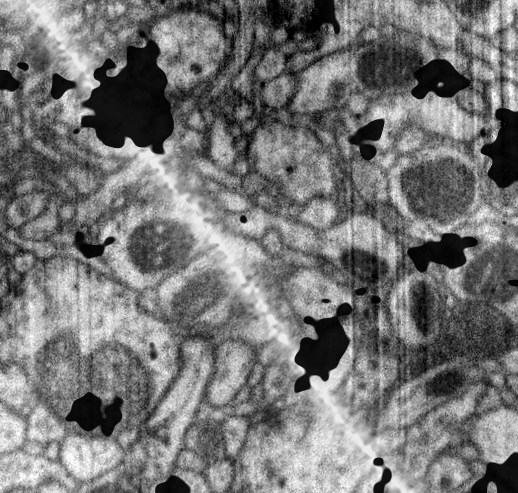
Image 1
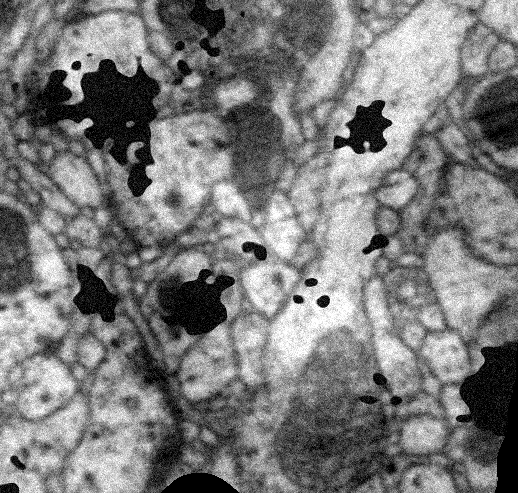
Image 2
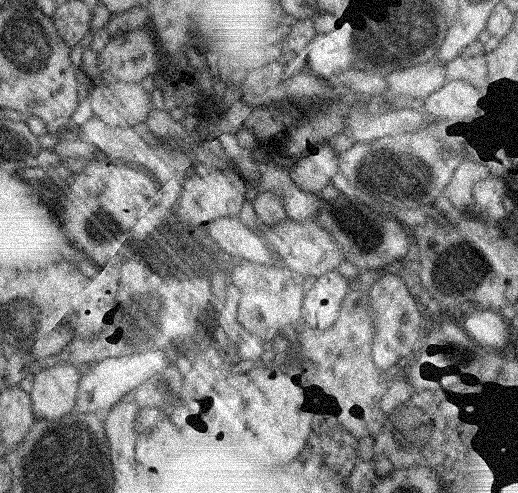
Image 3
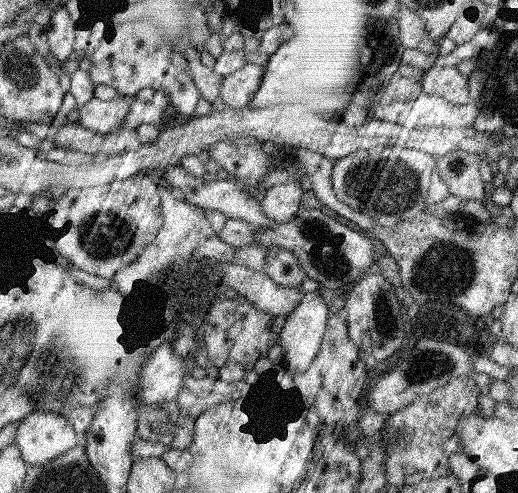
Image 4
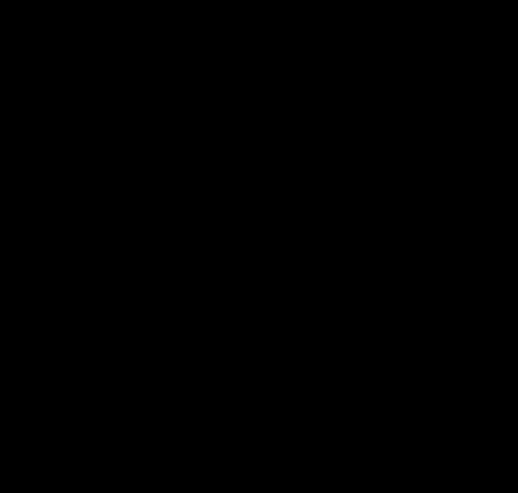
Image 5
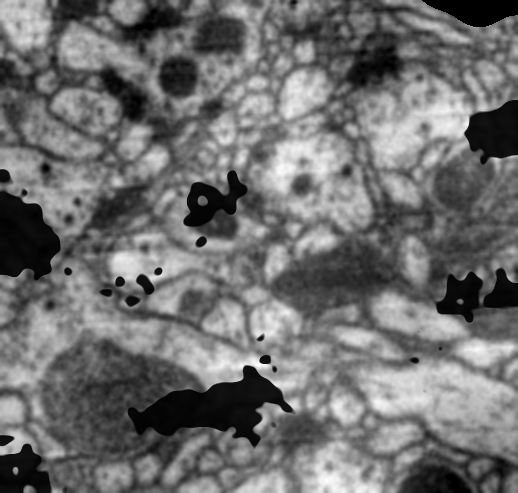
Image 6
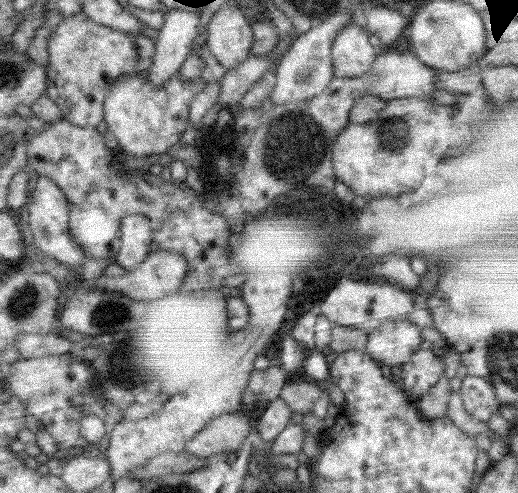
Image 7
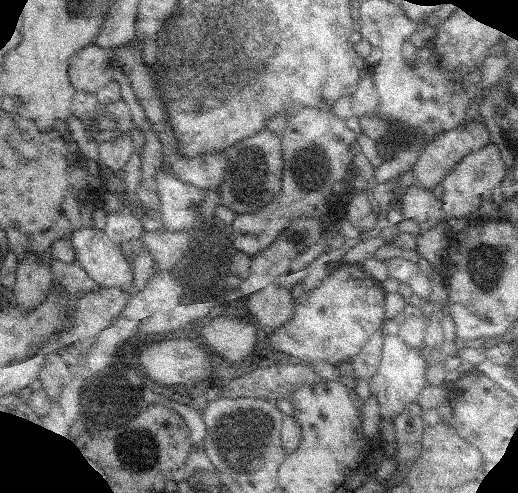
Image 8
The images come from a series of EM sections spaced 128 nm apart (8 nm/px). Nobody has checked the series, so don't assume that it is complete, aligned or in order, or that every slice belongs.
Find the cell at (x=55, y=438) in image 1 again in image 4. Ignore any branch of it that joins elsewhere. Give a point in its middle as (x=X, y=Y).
(x=15, y=405)

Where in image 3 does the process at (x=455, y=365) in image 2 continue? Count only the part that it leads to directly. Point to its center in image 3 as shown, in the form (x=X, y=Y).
(x=155, y=450)

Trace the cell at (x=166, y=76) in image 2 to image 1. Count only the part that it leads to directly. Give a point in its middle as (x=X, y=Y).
(x=439, y=113)

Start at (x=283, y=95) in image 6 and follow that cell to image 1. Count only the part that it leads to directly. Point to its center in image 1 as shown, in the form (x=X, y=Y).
(x=403, y=64)

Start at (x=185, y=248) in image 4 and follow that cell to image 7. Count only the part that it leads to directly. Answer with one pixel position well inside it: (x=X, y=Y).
(x=218, y=389)

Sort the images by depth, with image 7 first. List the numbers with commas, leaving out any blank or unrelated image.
7, 3, 4, 1, 8, 6, 2

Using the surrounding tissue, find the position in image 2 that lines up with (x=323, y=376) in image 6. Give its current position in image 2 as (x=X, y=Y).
(x=353, y=202)

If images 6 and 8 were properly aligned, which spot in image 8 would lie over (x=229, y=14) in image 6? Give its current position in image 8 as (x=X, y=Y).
(x=510, y=340)

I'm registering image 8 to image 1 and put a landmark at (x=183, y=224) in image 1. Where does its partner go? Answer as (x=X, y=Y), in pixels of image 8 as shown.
(x=318, y=198)

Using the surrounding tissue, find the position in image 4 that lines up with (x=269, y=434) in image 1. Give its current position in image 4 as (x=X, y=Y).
(x=222, y=421)

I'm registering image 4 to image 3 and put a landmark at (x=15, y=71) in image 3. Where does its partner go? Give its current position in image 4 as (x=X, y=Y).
(x=8, y=86)

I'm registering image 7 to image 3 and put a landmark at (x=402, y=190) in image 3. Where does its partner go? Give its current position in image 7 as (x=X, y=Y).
(x=107, y=363)

